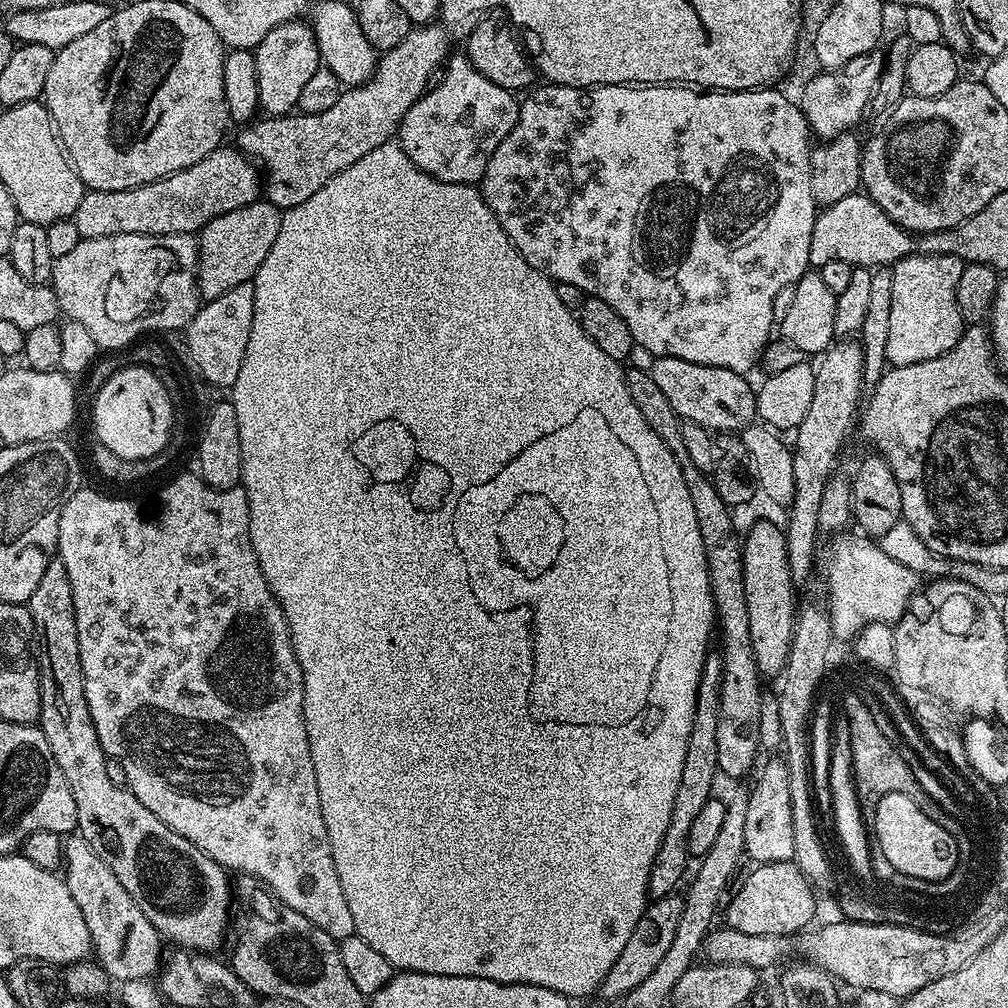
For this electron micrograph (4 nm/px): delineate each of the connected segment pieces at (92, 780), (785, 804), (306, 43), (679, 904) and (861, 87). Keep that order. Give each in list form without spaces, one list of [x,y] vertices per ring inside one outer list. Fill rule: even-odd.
[[[53,558],[46,566],[42,579],[38,581],[34,594],[30,594],[27,602],[30,618],[34,618],[38,633],[38,655],[40,658],[40,693],[42,694],[42,710],[38,726],[46,734],[46,742],[50,742],[50,750],[54,754],[54,762],[62,770],[66,782],[70,786],[70,794],[74,794],[74,806],[78,810],[78,832],[86,842],[90,842],[93,850],[100,855],[102,862],[114,870],[114,878],[126,886],[126,894],[138,902],[142,914],[150,918],[150,922],[160,932],[165,941],[173,940],[176,946],[194,952],[215,953],[216,947],[224,940],[224,931],[228,928],[228,911],[232,908],[234,888],[228,885],[229,873],[214,858],[210,858],[194,842],[182,838],[166,822],[162,822],[123,783],[115,784],[108,773],[109,761],[98,742],[98,734],[94,730],[94,722],[90,718],[90,710],[86,706],[86,690],[82,678],[82,662],[78,658],[78,626],[74,618],[74,590],[70,590],[70,574],[66,574],[66,566],[60,559]]]
[[[776,758],[764,768],[764,773],[756,780],[756,785],[751,785],[746,806],[746,842],[744,851],[747,859],[756,864],[773,864],[774,862],[786,862],[792,860],[794,854],[794,818],[790,810],[790,778],[788,767],[783,759]]]
[[[297,18],[274,26],[254,50],[256,58],[257,102],[259,111],[268,116],[287,116],[299,105],[306,82],[322,66],[320,44],[311,23]]]
[[[680,894],[664,896],[661,900],[652,900],[649,903],[644,909],[642,918],[638,918],[638,926],[634,926],[634,931],[630,933],[622,954],[618,954],[614,966],[610,966],[610,974],[606,974],[606,978],[600,983],[599,995],[604,995],[609,1002],[615,1002],[630,990],[634,990],[634,986],[646,982],[650,974],[654,974],[658,962],[662,962],[666,950],[670,950],[674,942],[674,934],[678,930],[678,918],[682,918],[683,909],[684,897]]]
[[[873,50],[854,58],[846,67],[839,70],[817,71],[800,95],[800,108],[808,120],[808,126],[813,137],[827,142],[838,134],[851,132],[856,123],[864,116],[868,104],[873,103],[878,86],[878,78],[884,69],[885,53]]]

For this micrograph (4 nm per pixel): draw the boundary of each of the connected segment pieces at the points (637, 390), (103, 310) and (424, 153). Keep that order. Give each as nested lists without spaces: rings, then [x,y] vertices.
[[[628,368],[625,371],[627,390],[638,406],[639,413],[646,419],[647,425],[662,439],[664,445],[678,462],[682,478],[694,504],[695,518],[698,519],[699,533],[704,548],[707,550],[708,581],[711,586],[712,602],[717,616],[718,634],[722,636],[720,653],[723,658],[723,682],[719,696],[719,716],[717,769],[730,780],[740,780],[754,764],[756,754],[760,752],[758,723],[761,717],[761,702],[764,697],[760,683],[762,677],[757,670],[750,642],[749,615],[746,609],[744,584],[743,551],[740,536],[736,534],[729,505],[722,502],[721,495],[713,486],[707,473],[698,470],[687,453],[682,439],[682,422],[677,416],[666,394],[662,393],[647,369]]]
[[[175,232],[169,236],[114,234],[89,240],[82,238],[70,254],[55,257],[50,287],[56,295],[59,311],[69,320],[82,322],[82,326],[86,326],[94,337],[97,349],[124,348],[134,343],[143,332],[187,329],[202,303],[196,279],[199,267],[200,245],[191,232]]]
[[[453,55],[447,61],[441,84],[429,87],[402,118],[398,143],[406,158],[434,179],[451,184],[479,185],[486,166],[498,150],[498,142],[514,130],[520,105],[513,93],[494,86],[490,78],[478,74],[467,55]]]

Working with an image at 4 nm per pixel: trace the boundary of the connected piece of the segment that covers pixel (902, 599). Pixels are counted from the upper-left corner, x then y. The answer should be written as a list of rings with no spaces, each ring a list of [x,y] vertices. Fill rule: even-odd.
[[[840,534],[833,539],[836,541],[828,552],[828,565],[824,568],[824,584],[828,587],[826,607],[832,623],[832,634],[837,641],[848,639],[851,641],[860,635],[863,628],[874,622],[892,624],[901,620],[914,593],[922,584],[917,572],[910,566],[902,566],[902,562],[894,562],[894,558],[890,558],[890,554],[886,554],[883,547],[873,537],[863,534],[848,535]]]

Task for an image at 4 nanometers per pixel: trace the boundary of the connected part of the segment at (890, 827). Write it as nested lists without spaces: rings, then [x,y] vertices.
[[[886,794],[886,798],[882,798],[882,802],[878,802],[874,823],[876,823],[875,839],[877,836],[876,840],[882,848],[882,852],[886,854],[887,859],[896,864],[896,867],[900,867],[906,872],[912,872],[916,878],[922,879],[943,877],[949,869],[952,869],[952,863],[955,860],[952,840],[948,839],[948,835],[944,835],[944,832],[941,832],[942,826],[938,826],[933,819],[926,818],[924,811],[906,794]]]

